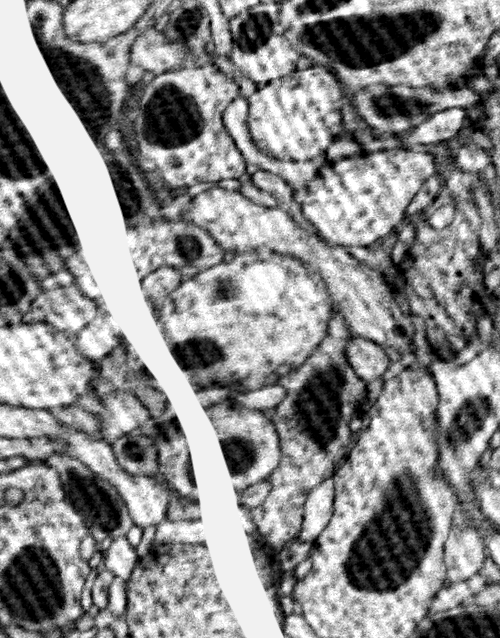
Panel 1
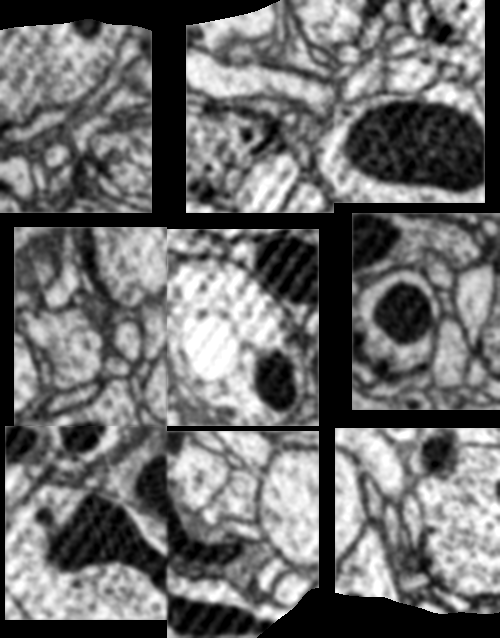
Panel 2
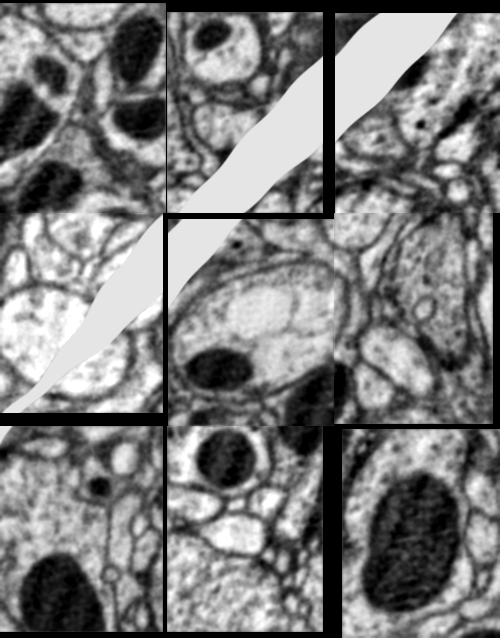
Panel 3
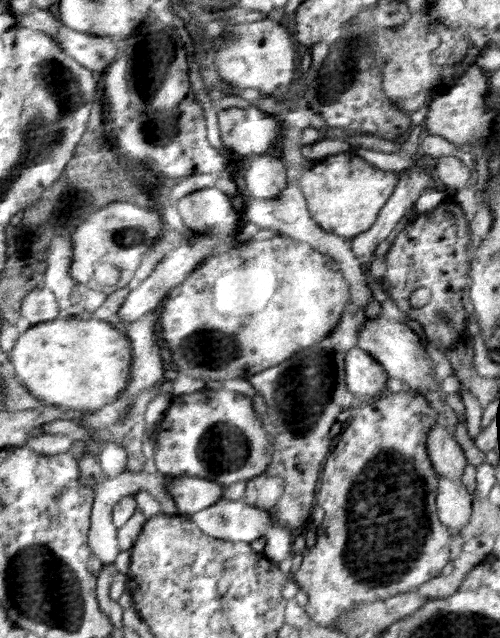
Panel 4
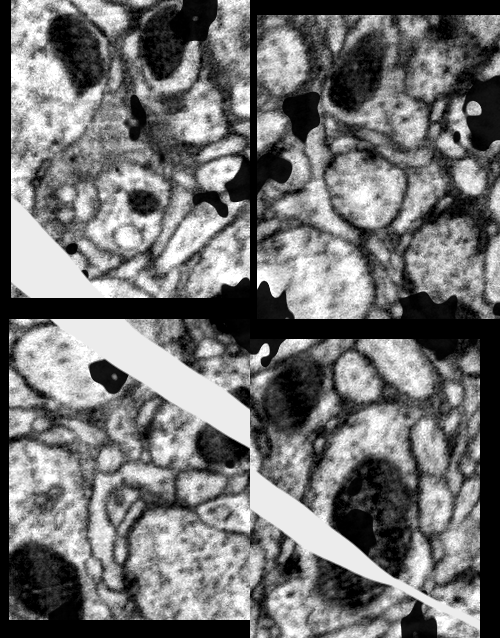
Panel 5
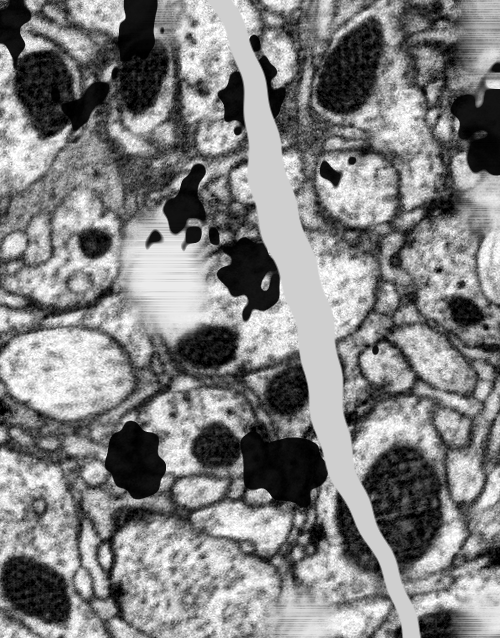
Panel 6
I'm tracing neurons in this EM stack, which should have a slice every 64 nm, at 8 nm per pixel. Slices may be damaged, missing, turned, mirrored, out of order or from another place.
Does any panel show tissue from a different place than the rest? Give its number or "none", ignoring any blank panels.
none

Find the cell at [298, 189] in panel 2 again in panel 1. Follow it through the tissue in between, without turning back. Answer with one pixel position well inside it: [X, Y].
[369, 360]

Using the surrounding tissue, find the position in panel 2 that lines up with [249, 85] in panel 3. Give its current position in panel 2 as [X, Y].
[35, 338]

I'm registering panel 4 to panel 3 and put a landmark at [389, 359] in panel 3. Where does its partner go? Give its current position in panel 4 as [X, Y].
[380, 344]

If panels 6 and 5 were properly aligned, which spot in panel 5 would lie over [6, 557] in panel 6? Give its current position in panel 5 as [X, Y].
[15, 549]

